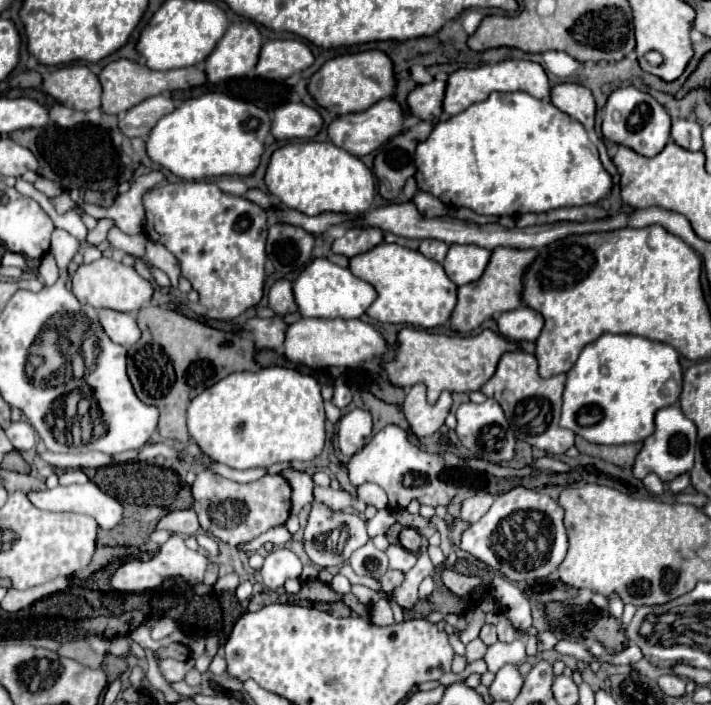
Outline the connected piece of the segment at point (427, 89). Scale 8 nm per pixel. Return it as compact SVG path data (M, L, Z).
M444 81L418 85L406 99L410 113L422 121L438 121L442 117L442 89L446 89Z

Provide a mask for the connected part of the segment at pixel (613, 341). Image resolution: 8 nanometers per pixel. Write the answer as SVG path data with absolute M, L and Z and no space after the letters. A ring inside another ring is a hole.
M602 333L596 341L588 343L574 367L566 373L566 389L562 403L560 425L572 429L576 435L584 437L590 443L600 445L622 445L622 443L640 443L654 431L654 413L660 407L674 405L682 389L682 369L678 363L678 353L666 343L658 343L638 335L614 335ZM672 383L674 391L666 391L666 385Z

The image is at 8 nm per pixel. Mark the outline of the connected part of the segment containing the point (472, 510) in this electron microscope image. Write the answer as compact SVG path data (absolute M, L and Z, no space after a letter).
M478 493L474 497L464 499L460 505L460 519L468 525L476 523L490 509L492 501L494 501L494 497L490 493Z

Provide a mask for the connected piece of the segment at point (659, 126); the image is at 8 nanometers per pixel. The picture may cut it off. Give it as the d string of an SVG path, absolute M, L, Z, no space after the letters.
M632 85L620 87L608 97L608 103L604 107L602 135L604 135L604 139L630 147L644 157L654 157L664 149L664 145L670 137L670 115L652 95L642 93L642 91L634 89Z

